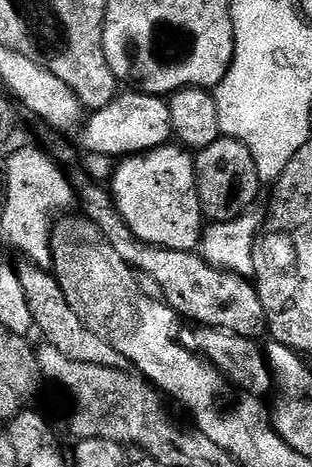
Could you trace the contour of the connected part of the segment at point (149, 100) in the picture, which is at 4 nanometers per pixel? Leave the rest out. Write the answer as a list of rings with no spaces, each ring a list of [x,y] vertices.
[[[142,92],[120,93],[109,105],[94,111],[86,119],[83,130],[83,146],[91,156],[106,156],[122,160],[132,154],[143,154],[172,141],[171,108],[160,95]]]

